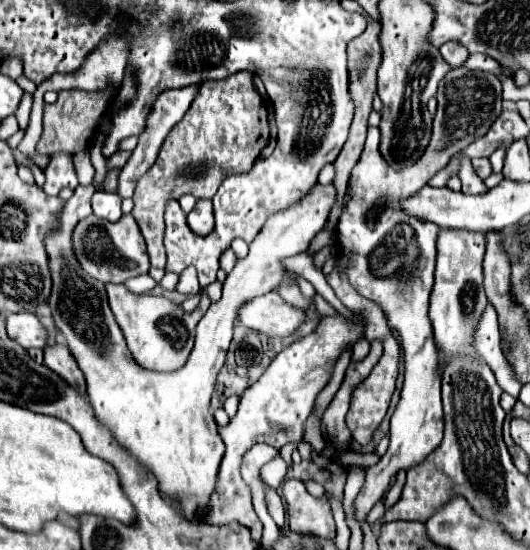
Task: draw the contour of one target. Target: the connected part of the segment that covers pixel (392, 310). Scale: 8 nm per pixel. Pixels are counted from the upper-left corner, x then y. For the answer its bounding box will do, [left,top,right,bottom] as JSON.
[336,67,502,521]

